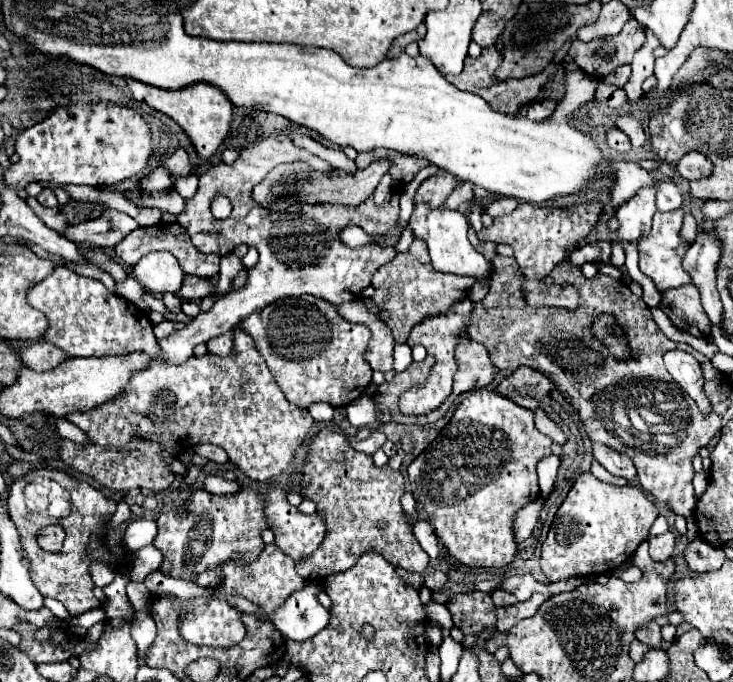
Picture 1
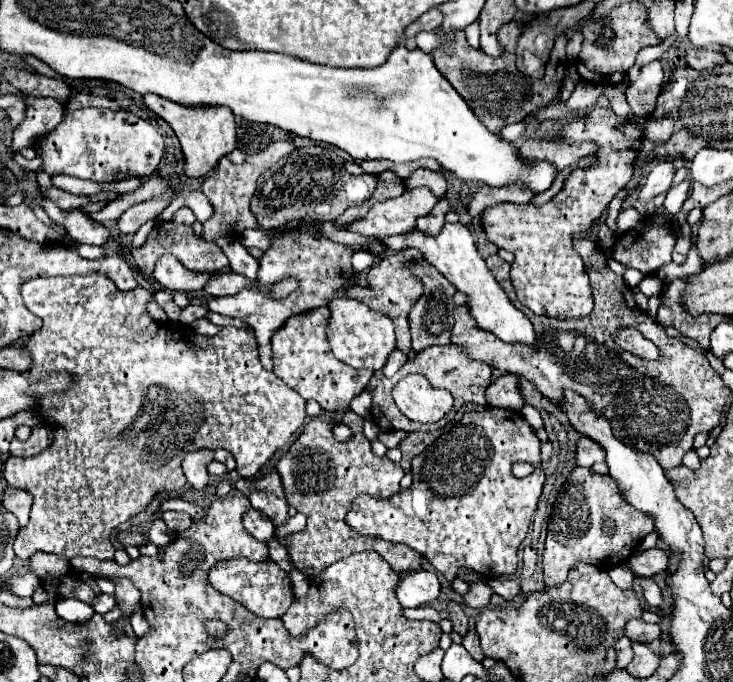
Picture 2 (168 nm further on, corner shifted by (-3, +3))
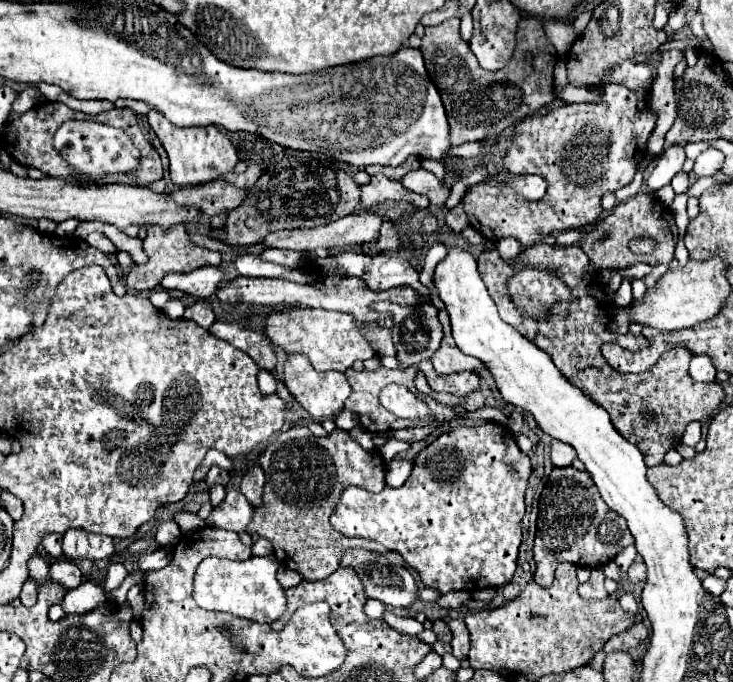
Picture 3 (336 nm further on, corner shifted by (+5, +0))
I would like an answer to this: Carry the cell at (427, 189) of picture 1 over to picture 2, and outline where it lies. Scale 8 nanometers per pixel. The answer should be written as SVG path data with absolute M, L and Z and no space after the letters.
M424 186L414 188L398 198L374 204L364 218L354 220L354 224L348 224L344 228L358 232L362 236L376 236L376 238L406 234L414 228L420 216L430 214L436 202L438 198L428 188Z

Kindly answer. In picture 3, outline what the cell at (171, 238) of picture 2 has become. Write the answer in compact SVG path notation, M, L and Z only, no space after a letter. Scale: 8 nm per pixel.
M158 225L148 227L148 235L144 239L144 251L148 255L148 261L144 265L136 265L126 277L126 285L134 291L152 291L160 283L162 275L166 275L166 273L189 273L204 265L218 267L222 263L220 253L194 245L184 229L184 225L176 225L170 229L164 229Z

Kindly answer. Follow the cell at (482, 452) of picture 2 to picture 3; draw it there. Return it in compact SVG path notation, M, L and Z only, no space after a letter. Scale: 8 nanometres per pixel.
M486 421L476 427L458 425L452 431L442 433L416 455L414 469L402 487L384 487L380 493L368 493L358 487L344 489L330 523L346 537L372 539L390 551L398 551L404 561L418 571L422 583L438 589L442 595L454 589L476 591L484 587L500 587L506 585L516 571L522 541L520 521L526 511L524 493L530 473L530 457L520 451L514 435L500 423Z

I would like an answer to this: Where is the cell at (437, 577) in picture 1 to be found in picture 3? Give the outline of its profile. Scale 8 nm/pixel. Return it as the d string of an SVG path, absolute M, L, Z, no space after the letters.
M348 551L342 565L352 565L360 571L366 595L378 599L388 607L410 607L418 599L418 585L406 567L388 565L382 555L374 551Z

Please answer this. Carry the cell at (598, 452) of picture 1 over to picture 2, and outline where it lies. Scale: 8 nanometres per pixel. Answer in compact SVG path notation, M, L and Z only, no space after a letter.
M580 438L576 442L576 456L574 458L576 458L576 464L578 466L590 468L596 462L604 462L604 450L594 440Z

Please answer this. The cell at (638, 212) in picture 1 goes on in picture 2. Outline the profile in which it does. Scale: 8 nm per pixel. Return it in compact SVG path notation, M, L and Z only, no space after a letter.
M672 158L670 160L662 160L658 162L652 172L648 174L646 178L646 184L642 186L640 194L638 194L638 200L652 200L654 196L658 196L660 192L668 192L670 186L672 186L672 178L676 174L676 168L674 168L674 162Z

